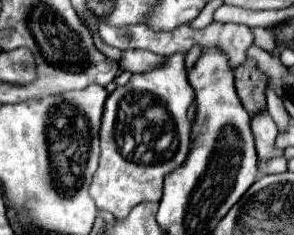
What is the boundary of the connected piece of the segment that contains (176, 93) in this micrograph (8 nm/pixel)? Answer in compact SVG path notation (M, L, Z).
M175 53L165 57L165 65L151 69L149 73L133 73L129 83L117 87L105 101L103 121L101 121L101 157L99 169L93 175L91 197L97 203L97 209L113 213L115 219L127 217L129 211L143 201L159 201L163 189L163 177L177 169L189 153L189 133L191 123L187 119L187 107L193 103L193 89L187 83L185 55Z

